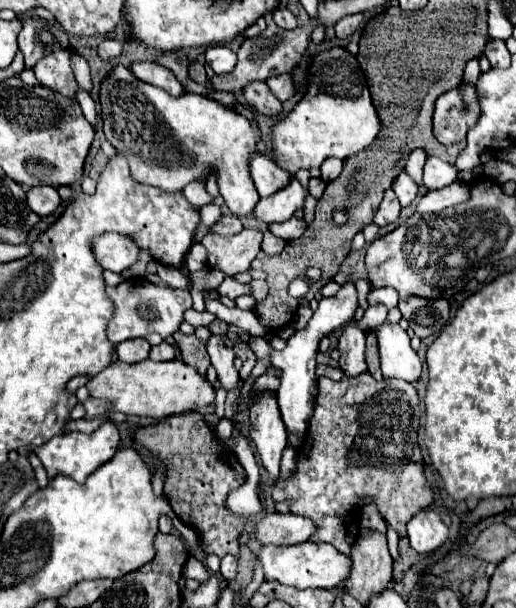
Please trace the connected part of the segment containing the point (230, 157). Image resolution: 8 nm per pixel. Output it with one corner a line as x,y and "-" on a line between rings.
118,64
102,82
100,104
106,140
128,160
130,174
136,182
158,186
164,192
182,192
186,184
216,174
220,194
234,216
246,216
258,204
260,196
250,176
250,156
256,152
256,144
262,140
262,134
260,128
246,116
200,94
184,94
174,98
164,90
158,90
158,86
138,82
138,78
134,78
134,74
122,64

